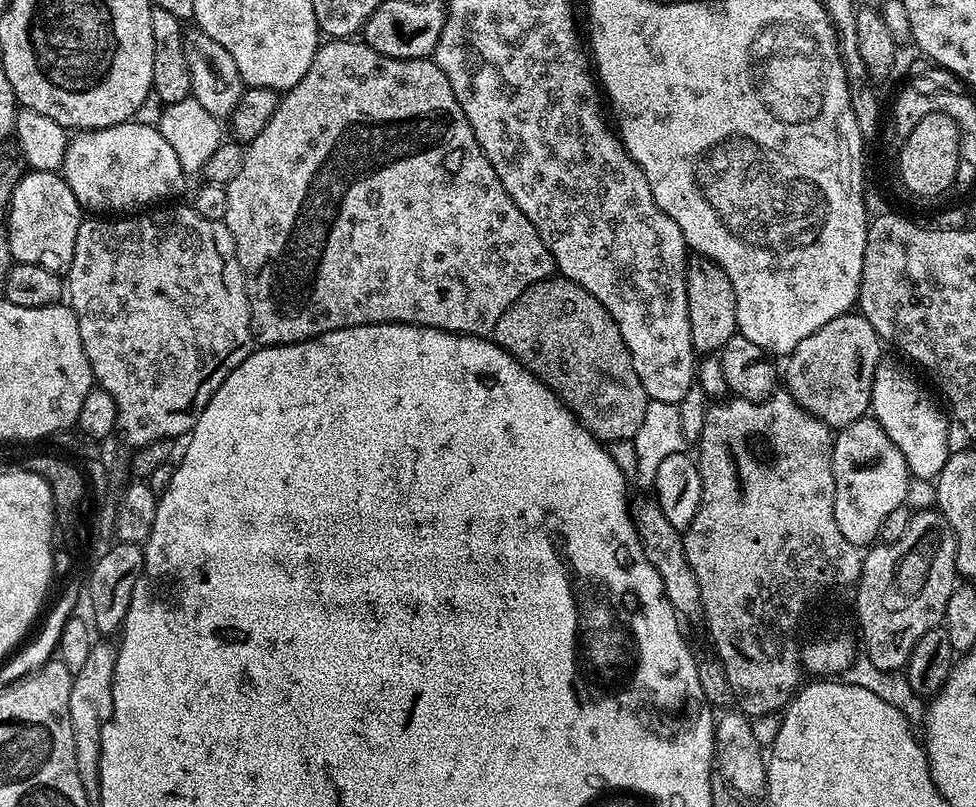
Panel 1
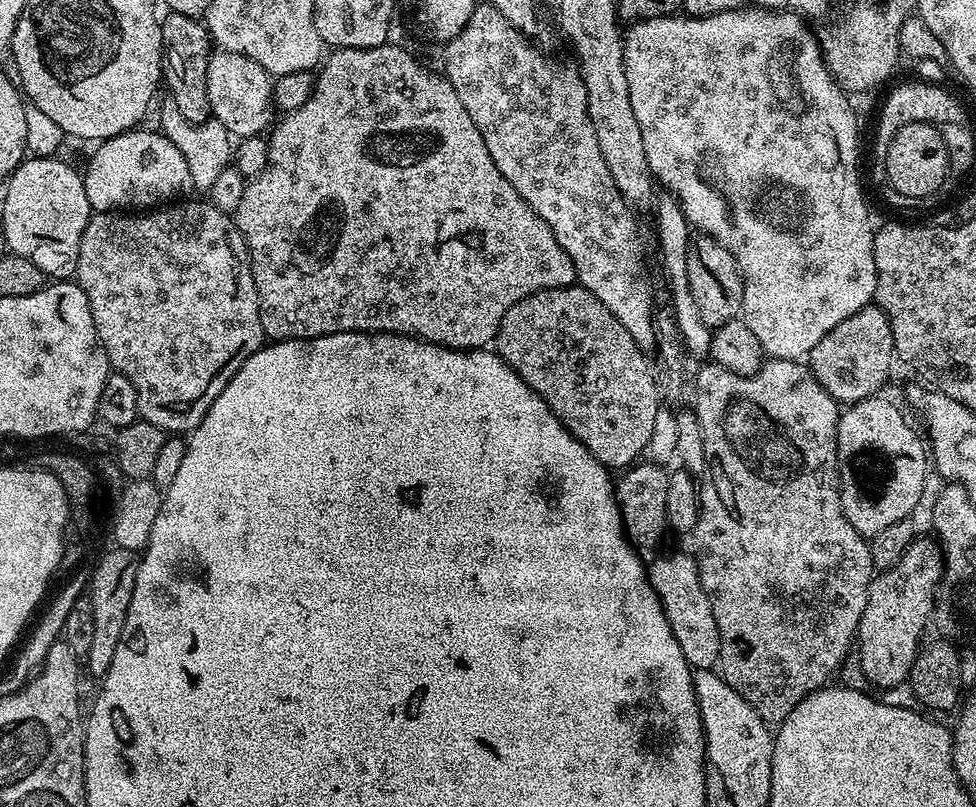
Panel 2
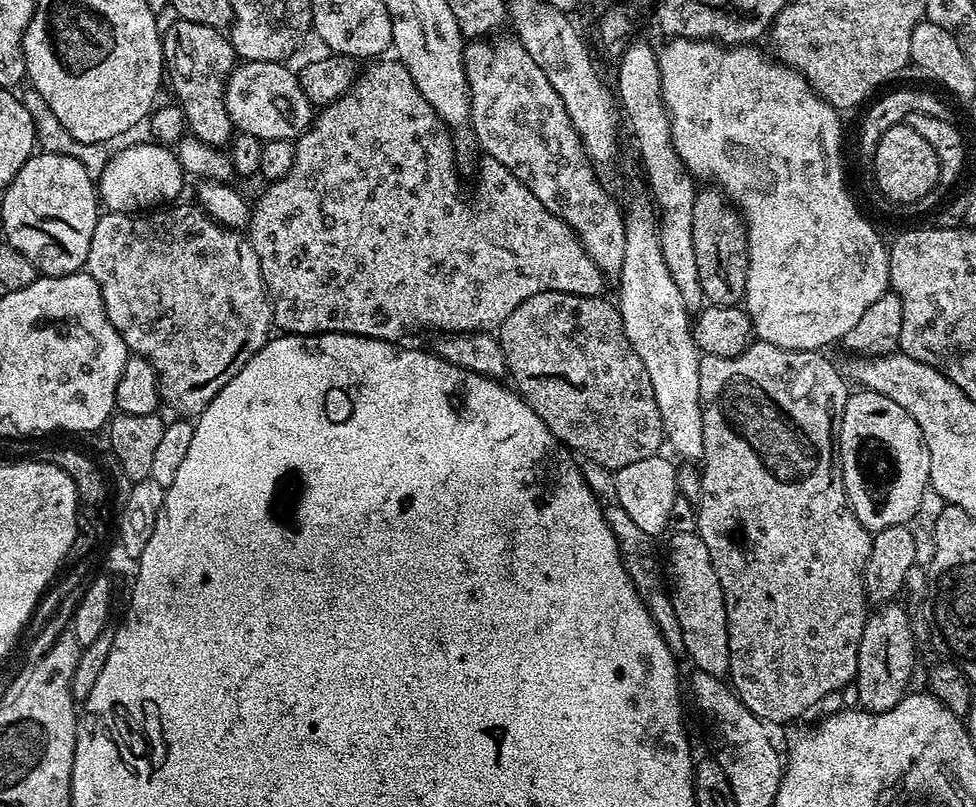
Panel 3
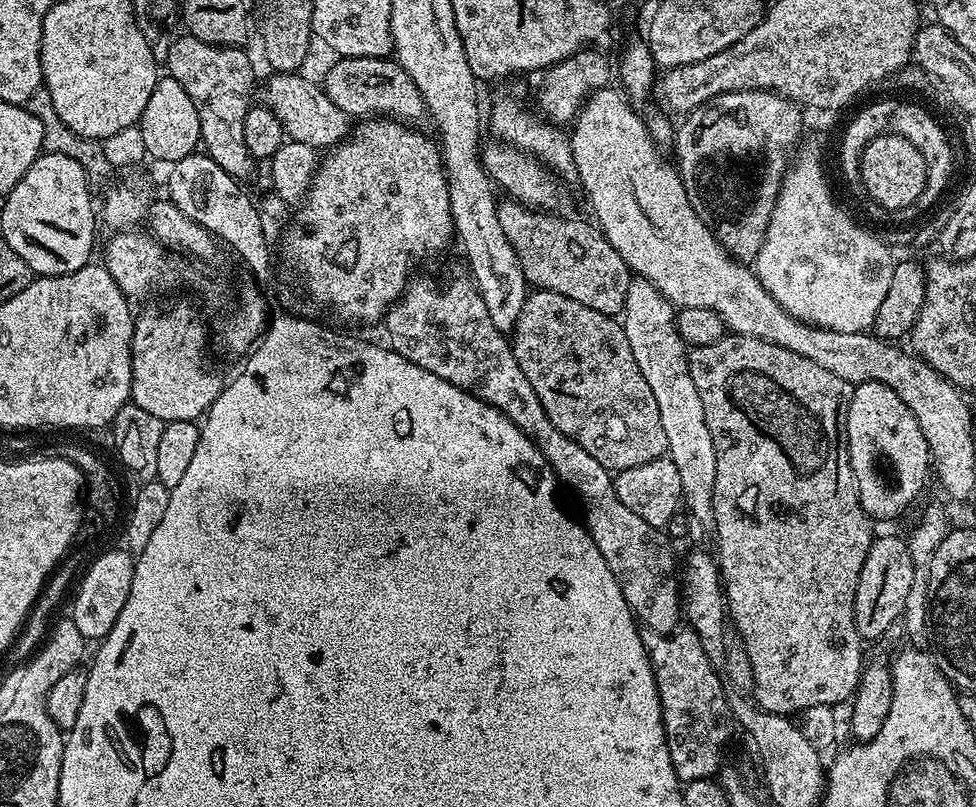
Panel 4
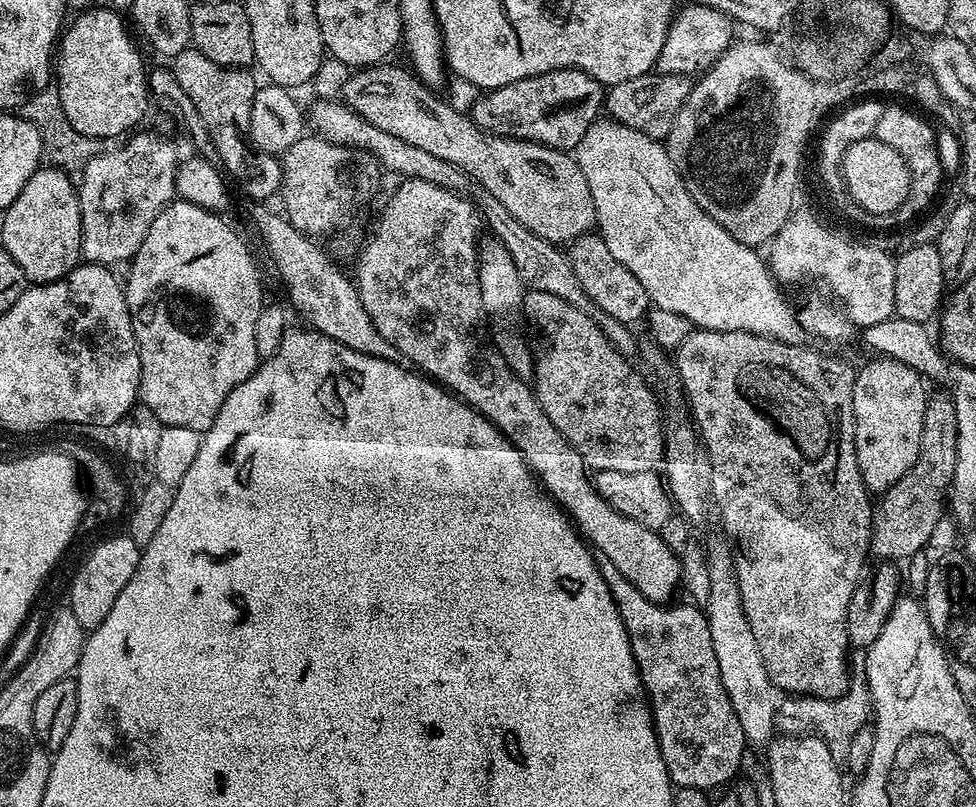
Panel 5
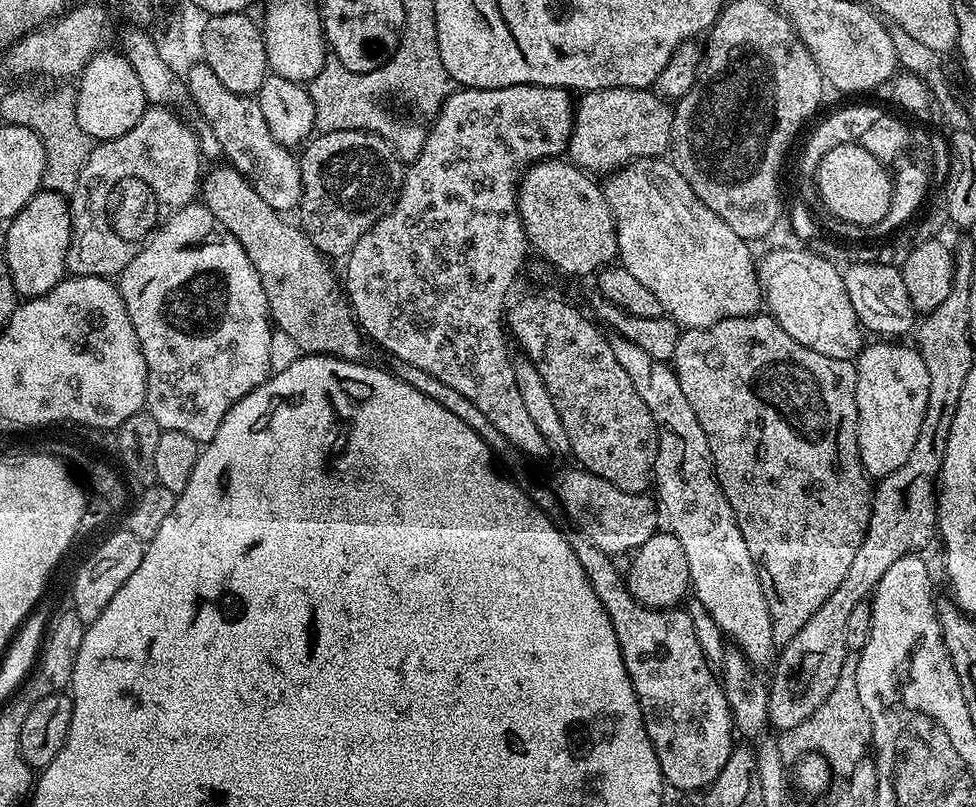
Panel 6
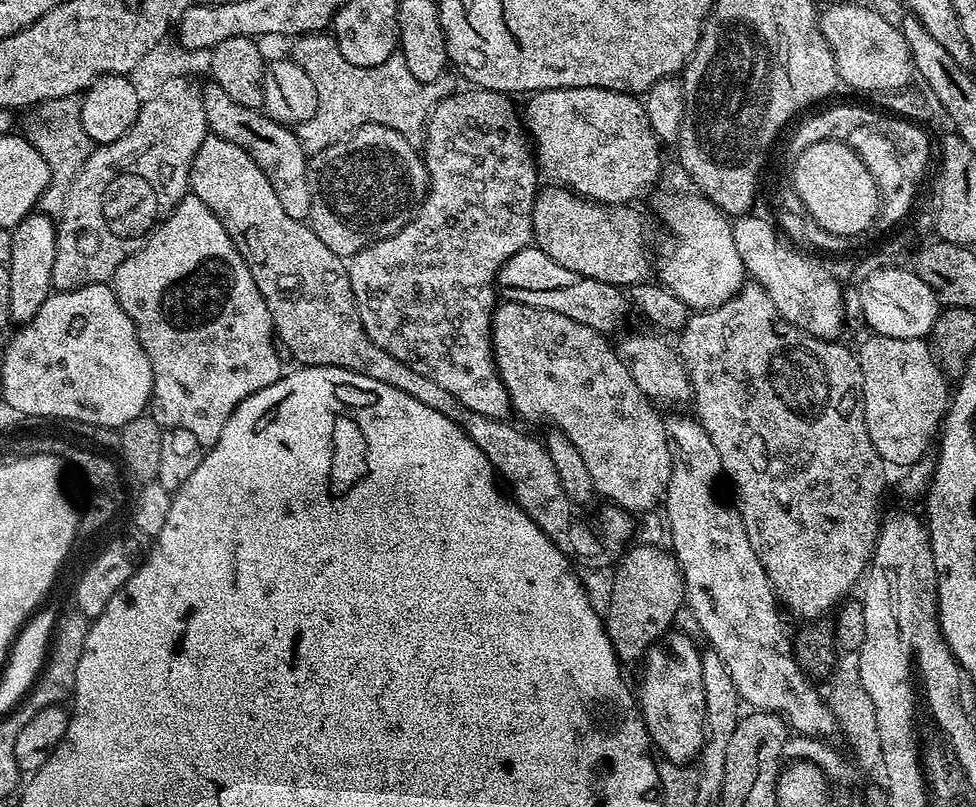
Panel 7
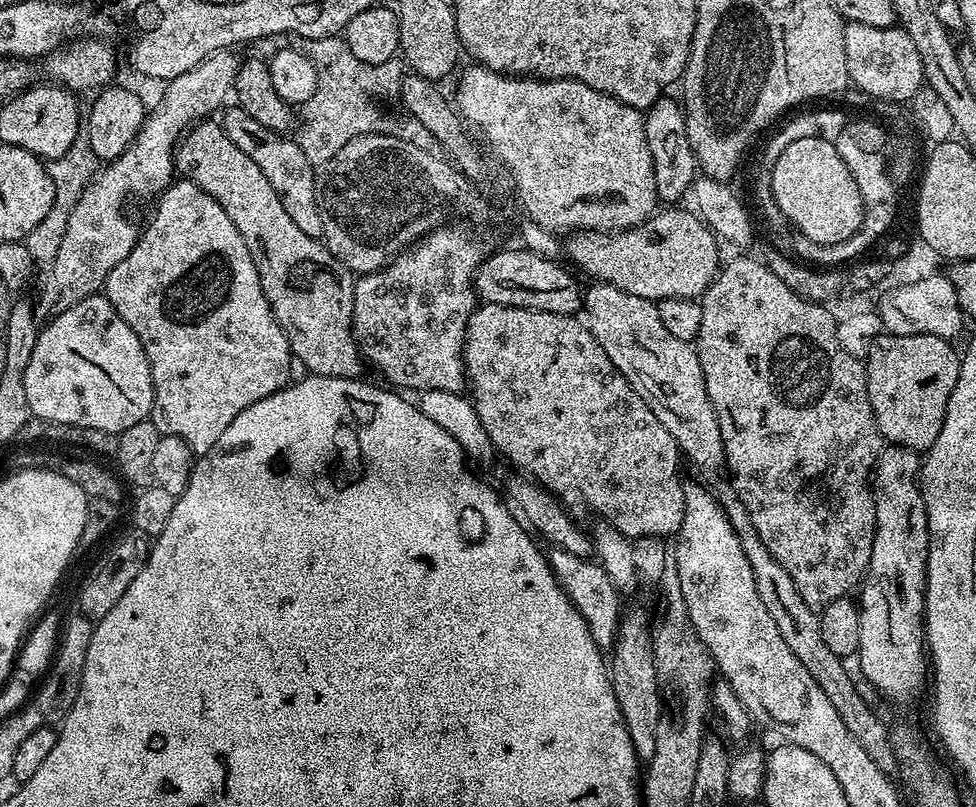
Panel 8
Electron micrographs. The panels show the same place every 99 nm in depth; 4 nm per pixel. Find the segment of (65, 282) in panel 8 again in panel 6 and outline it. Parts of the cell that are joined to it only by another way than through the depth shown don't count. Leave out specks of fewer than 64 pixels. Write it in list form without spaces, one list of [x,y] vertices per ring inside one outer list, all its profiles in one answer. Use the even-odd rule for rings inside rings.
[[[145,107],[142,118],[138,118],[138,122],[134,126],[130,126],[130,130],[126,130],[126,134],[122,134],[113,140],[105,140],[93,145],[90,156],[83,163],[82,169],[79,171],[75,188],[68,196],[69,208],[71,210],[71,238],[70,246],[67,247],[66,270],[71,275],[102,278],[119,277],[121,270],[137,256],[142,245],[160,227],[161,223],[167,220],[169,216],[175,214],[179,208],[184,208],[197,199],[198,189],[202,183],[202,167],[200,168],[202,157],[199,152],[199,144],[196,142],[193,125],[188,122],[183,124],[175,114],[177,113],[171,107]]]

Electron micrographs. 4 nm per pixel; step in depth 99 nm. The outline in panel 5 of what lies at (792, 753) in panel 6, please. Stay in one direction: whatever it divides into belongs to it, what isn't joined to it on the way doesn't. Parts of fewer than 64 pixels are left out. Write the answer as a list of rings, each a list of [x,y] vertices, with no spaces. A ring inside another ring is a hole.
[[[855,649],[850,656],[850,679],[847,691],[836,699],[818,699],[816,696],[786,696],[776,705],[775,731],[779,735],[802,736],[815,734],[828,742],[846,742],[862,727],[871,715],[871,696],[866,678],[865,649]]]

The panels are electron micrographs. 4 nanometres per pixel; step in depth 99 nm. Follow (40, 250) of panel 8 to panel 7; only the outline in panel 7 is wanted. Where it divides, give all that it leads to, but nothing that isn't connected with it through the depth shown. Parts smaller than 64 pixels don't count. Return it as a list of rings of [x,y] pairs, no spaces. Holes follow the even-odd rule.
[[[63,96],[46,100],[31,113],[28,125],[22,128],[23,135],[46,158],[46,166],[50,166],[50,182],[47,190],[41,196],[39,207],[47,215],[56,218],[63,210],[68,191],[75,176],[83,168],[94,149],[91,138],[86,134],[86,126],[82,126],[82,99],[80,96]]]

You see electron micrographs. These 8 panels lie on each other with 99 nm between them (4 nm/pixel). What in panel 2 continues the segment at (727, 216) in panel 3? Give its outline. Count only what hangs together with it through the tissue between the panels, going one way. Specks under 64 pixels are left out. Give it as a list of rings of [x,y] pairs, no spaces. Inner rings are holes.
[[[696,234],[688,241],[686,250],[686,282],[690,282],[690,295],[698,306],[699,317],[710,329],[737,319],[744,307],[744,275],[738,262],[722,242],[712,236]]]

